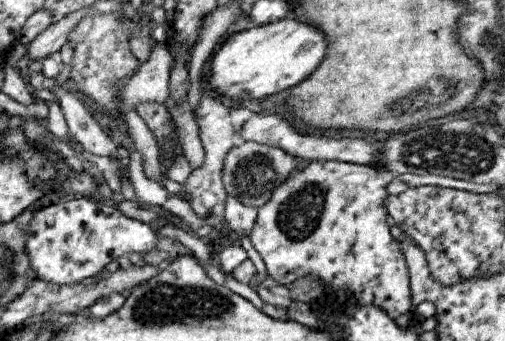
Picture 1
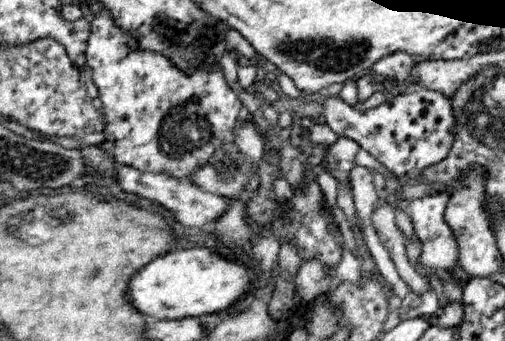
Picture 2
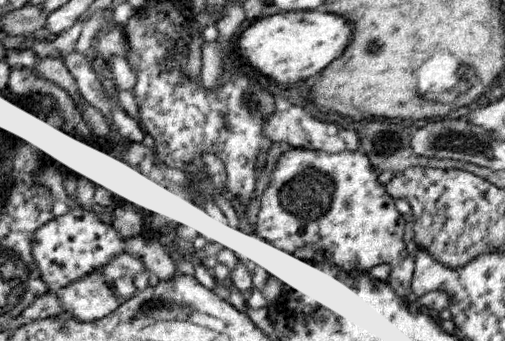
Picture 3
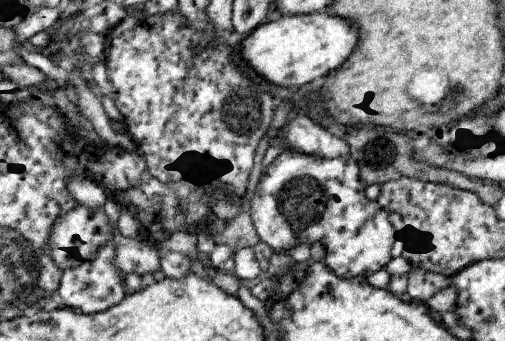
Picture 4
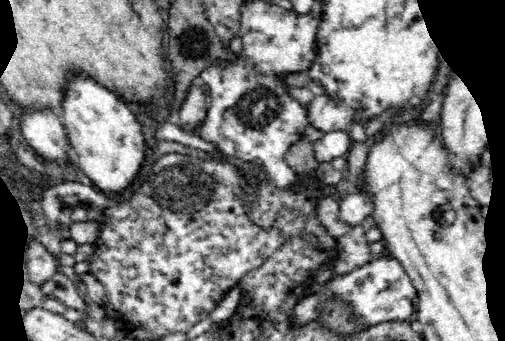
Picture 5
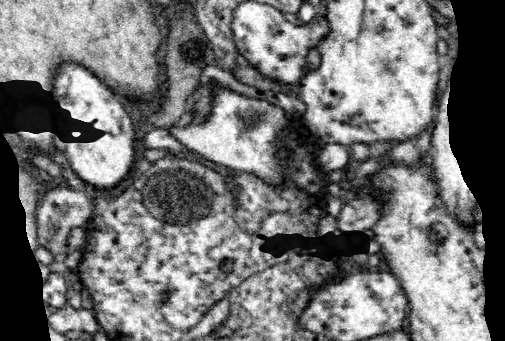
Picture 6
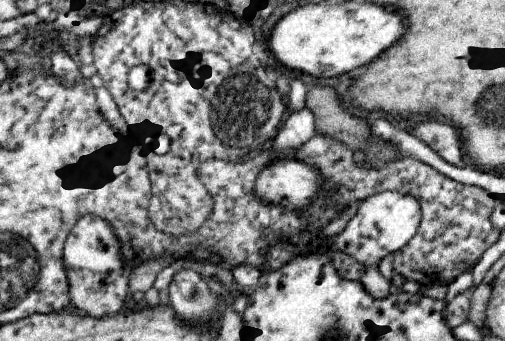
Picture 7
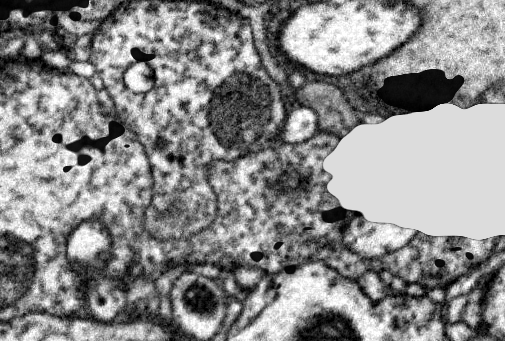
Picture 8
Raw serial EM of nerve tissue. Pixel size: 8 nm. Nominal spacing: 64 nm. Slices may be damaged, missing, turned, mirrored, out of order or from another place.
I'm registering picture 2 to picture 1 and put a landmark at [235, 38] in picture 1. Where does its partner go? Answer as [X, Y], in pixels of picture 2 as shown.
[226, 306]

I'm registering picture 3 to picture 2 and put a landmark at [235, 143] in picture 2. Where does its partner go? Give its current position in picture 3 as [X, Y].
[253, 194]

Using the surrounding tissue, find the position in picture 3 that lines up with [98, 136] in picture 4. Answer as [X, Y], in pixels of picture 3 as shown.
[106, 124]

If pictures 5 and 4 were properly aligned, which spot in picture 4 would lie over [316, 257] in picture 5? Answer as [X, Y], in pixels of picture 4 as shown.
[141, 224]

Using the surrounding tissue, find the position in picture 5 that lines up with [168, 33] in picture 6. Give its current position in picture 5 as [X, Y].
[168, 26]

